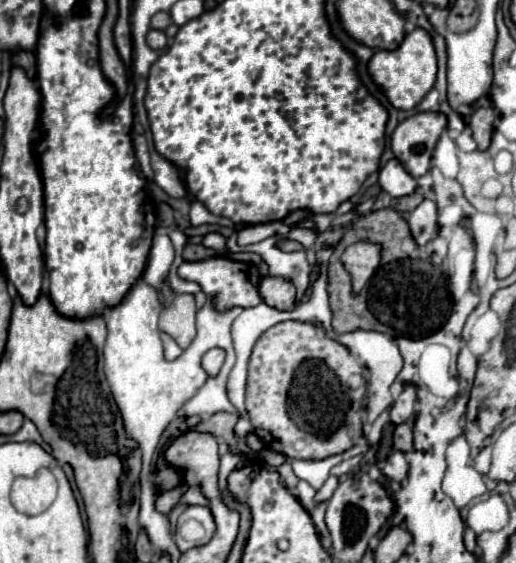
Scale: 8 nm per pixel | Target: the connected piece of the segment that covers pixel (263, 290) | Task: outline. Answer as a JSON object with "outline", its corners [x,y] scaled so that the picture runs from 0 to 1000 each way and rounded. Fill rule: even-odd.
{"outline":[[[529,490],[510,494],[502,504],[502,522],[514,540],[533,544],[541,551],[545,547],[560,551],[572,544],[572,512],[552,494],[529,494]]]}

